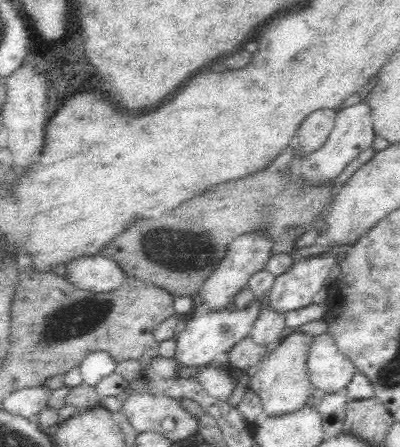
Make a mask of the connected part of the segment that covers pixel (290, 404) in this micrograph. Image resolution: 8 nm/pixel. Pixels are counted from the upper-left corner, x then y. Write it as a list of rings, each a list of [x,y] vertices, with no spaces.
[[[292,332],[281,342],[273,347],[271,354],[266,356],[256,367],[255,374],[250,379],[245,379],[247,388],[259,395],[262,404],[262,417],[273,417],[289,414],[303,408],[312,400],[313,386],[306,373],[306,355],[309,352],[309,341],[311,336],[301,332]]]

